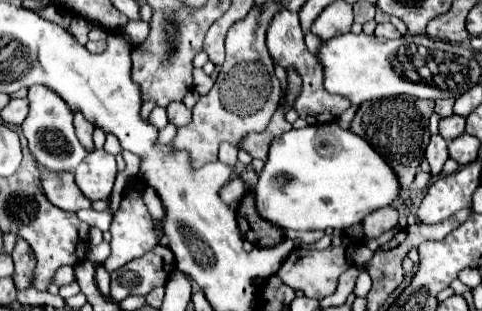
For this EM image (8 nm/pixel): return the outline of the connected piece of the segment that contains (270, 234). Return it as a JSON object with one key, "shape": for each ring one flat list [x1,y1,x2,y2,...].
{"shape":[[249,169,249,171,243,171,239,175,247,185,249,185,249,191,245,193,243,201,241,201,241,207,237,211,237,223,239,223,239,229,241,233,245,235,245,239,253,245,263,245,263,247,271,247,275,243,279,243,283,239,283,233,279,227,271,225,269,221,261,219,253,207,253,187,257,183,257,175]]}

